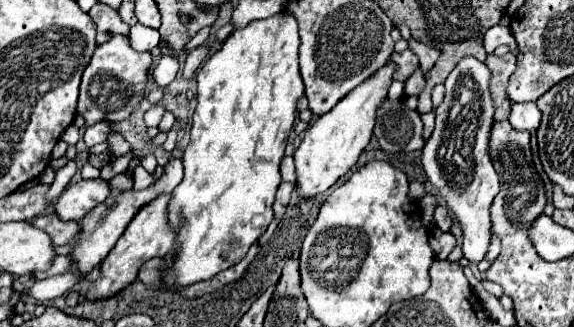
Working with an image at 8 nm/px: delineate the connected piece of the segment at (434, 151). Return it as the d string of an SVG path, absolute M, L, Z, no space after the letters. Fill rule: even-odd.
M464 57L454 71L448 75L446 79L446 97L444 103L434 109L436 113L436 127L432 137L426 141L424 149L422 149L422 165L424 165L424 173L428 177L428 181L440 191L440 197L448 203L450 213L456 217L456 221L462 225L464 229L464 243L462 243L462 251L464 257L470 263L480 263L488 251L490 245L490 205L498 193L498 175L492 167L490 155L488 155L488 137L486 133L490 133L492 121L494 121L494 107L492 107L492 97L490 97L490 71L484 63L480 63L474 57ZM462 77L470 77L476 85L478 85L478 95L480 95L480 117L478 117L478 127L476 127L476 141L472 145L472 161L446 161L444 157L444 143L442 143L442 133L446 133L446 117L450 113L450 109L454 107L454 101L458 97L458 87L462 85Z

